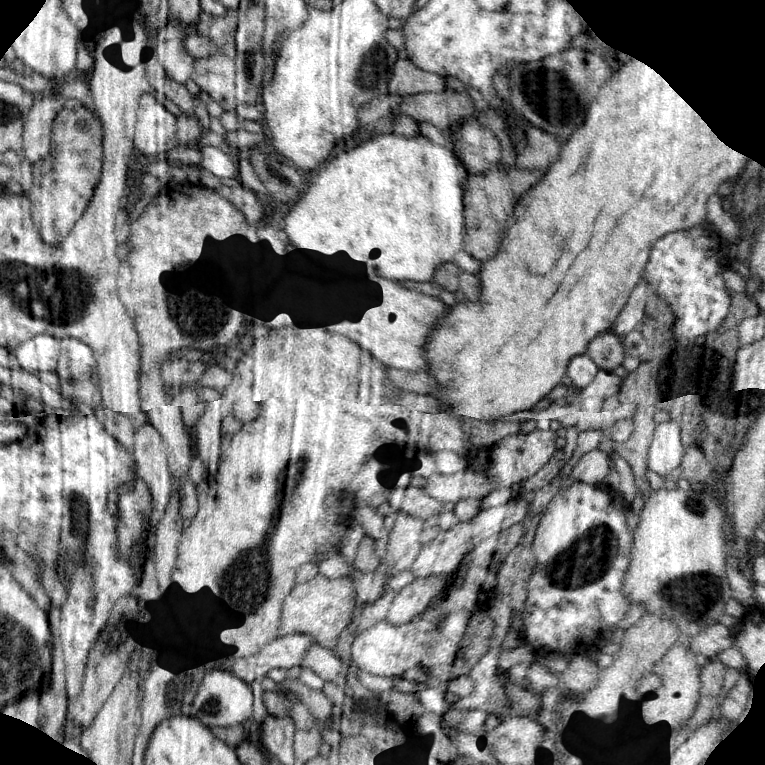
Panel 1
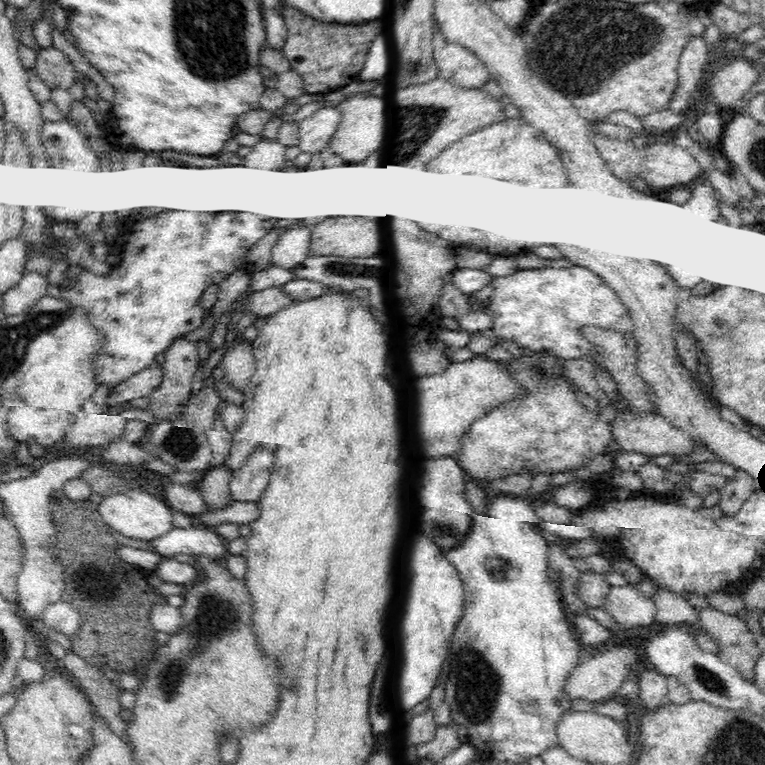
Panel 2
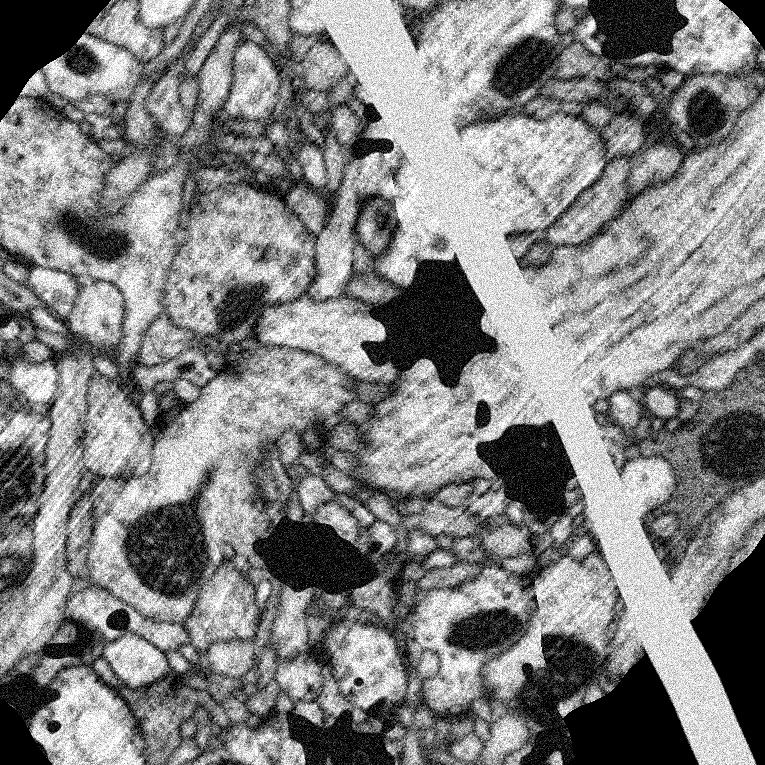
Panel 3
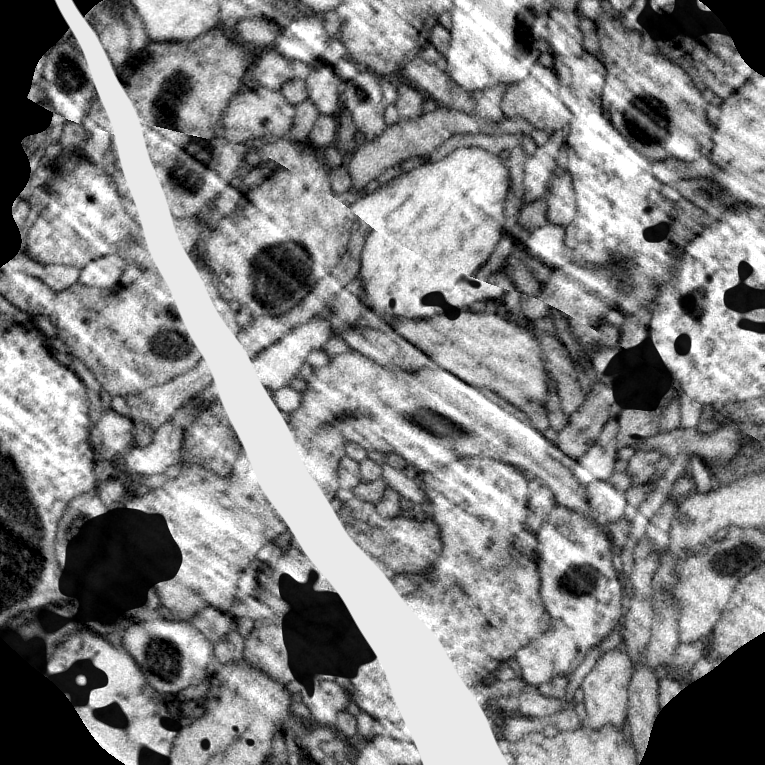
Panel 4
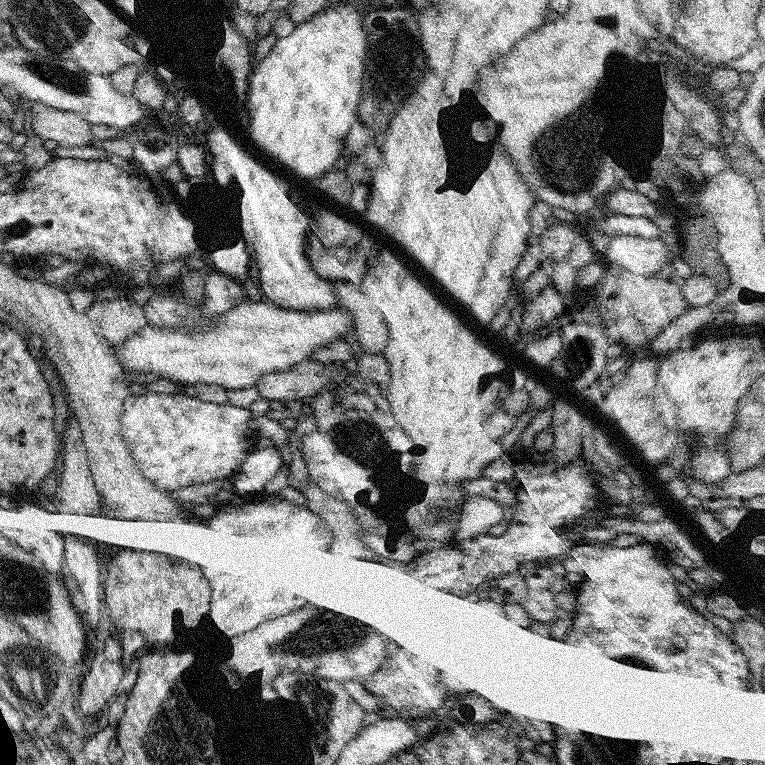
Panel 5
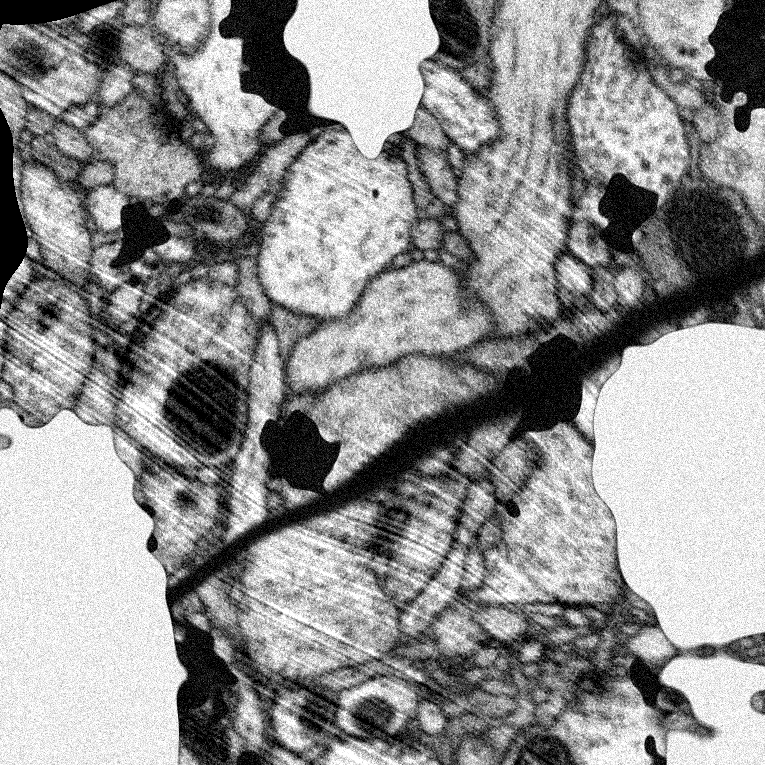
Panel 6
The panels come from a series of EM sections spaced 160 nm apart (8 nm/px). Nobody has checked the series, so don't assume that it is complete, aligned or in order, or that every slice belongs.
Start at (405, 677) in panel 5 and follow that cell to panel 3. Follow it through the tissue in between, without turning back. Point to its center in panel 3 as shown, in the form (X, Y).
(229, 604)

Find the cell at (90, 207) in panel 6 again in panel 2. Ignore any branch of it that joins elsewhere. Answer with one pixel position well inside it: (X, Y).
(674, 651)

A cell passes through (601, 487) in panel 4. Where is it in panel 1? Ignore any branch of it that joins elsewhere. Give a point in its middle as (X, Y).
(594, 468)

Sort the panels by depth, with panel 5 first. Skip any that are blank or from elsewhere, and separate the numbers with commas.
5, 2, 3, 1, 6, 4

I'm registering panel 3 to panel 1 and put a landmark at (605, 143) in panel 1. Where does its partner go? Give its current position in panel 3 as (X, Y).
(735, 171)

